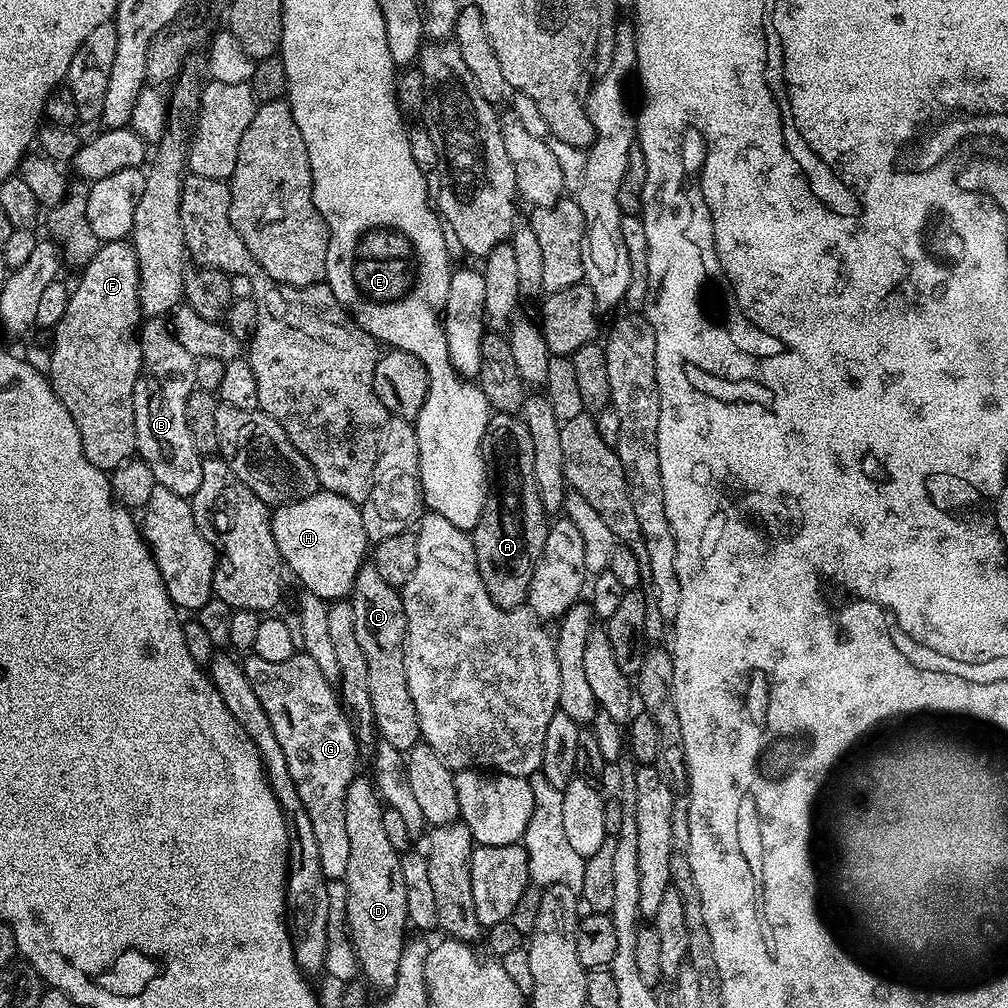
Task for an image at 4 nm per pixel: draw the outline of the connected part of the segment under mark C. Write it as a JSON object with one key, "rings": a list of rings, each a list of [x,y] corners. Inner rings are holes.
{"rings":[[[365,562],[356,575],[350,603],[354,610],[354,634],[358,634],[362,654],[366,654],[366,670],[370,673],[370,706],[379,739],[390,742],[394,750],[407,754],[415,744],[421,743],[422,737],[418,710],[414,710],[414,698],[410,698],[410,686],[406,686],[404,643],[408,631],[406,630],[404,597],[397,589],[390,586],[390,582],[382,579],[382,574],[378,574],[378,570],[371,562]]]}

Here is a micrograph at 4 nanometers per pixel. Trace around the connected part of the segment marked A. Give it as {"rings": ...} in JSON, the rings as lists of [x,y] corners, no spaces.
{"rings":[[[510,413],[489,415],[480,443],[488,493],[476,527],[471,529],[472,545],[490,598],[503,608],[519,608],[528,599],[530,578],[546,542],[549,517],[538,498],[534,482],[534,445],[523,419]]]}

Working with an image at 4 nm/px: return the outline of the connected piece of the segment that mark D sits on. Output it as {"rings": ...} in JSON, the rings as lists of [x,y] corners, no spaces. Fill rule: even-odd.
{"rings":[[[363,774],[353,776],[346,790],[346,831],[350,842],[350,859],[342,881],[348,892],[344,921],[348,926],[348,937],[352,940],[352,949],[363,979],[373,989],[390,990],[398,978],[398,966],[406,943],[404,931],[409,931],[410,925],[406,910],[406,882],[402,882],[401,853],[396,852],[394,846],[390,846],[388,841],[386,829],[382,823],[384,810],[385,805],[381,801],[380,793],[376,791],[375,783],[369,777],[367,780]]]}

